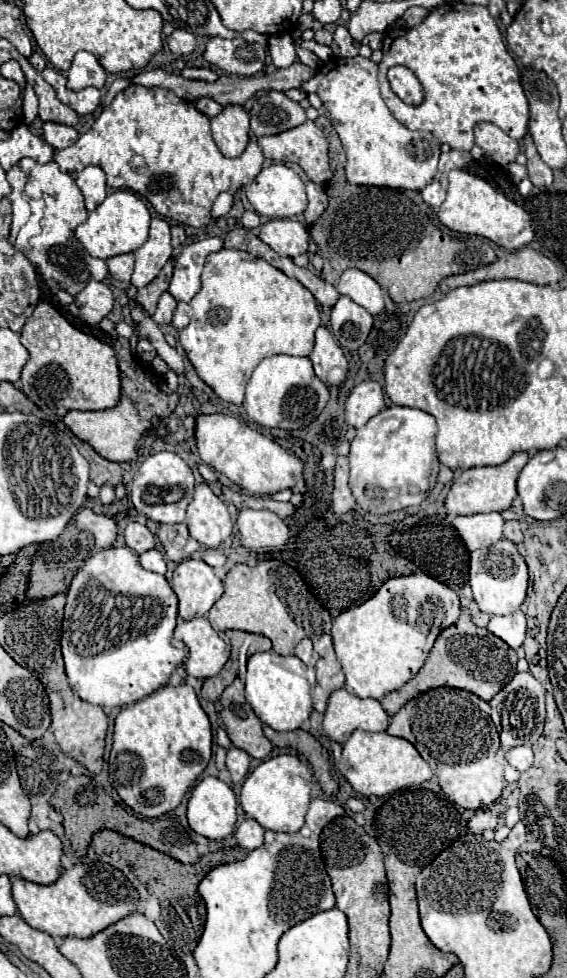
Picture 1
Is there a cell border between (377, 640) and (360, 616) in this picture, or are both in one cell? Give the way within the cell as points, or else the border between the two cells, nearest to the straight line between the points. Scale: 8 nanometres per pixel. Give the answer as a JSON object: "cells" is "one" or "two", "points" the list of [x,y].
{"cells":"one","points":[[372,627]]}

